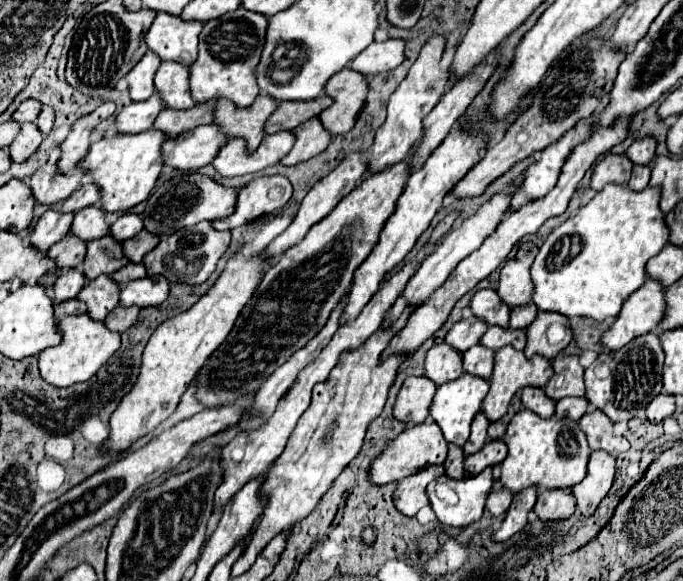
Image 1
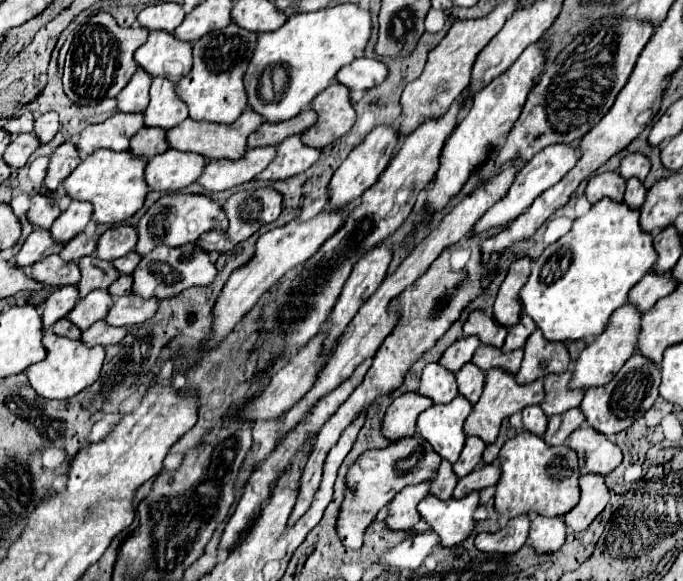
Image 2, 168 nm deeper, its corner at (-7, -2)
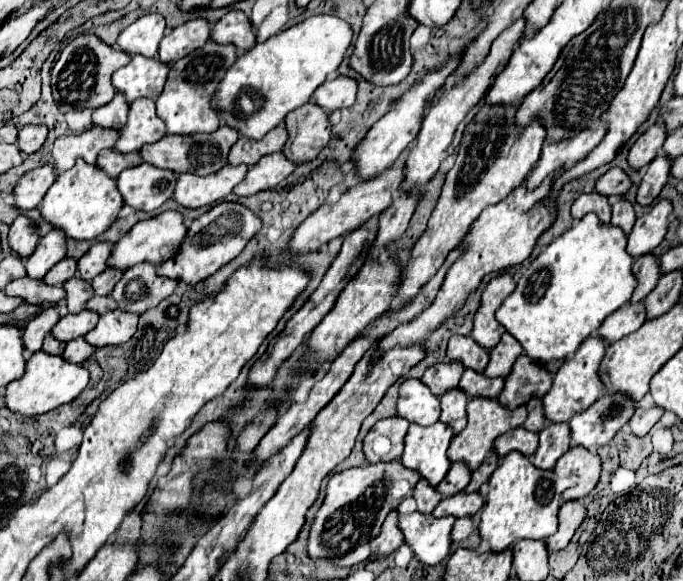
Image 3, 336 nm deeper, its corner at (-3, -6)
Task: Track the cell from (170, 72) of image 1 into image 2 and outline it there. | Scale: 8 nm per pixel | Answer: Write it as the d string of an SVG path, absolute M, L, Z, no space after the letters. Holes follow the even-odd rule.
M156 77L150 85L150 103L144 111L144 127L172 129L188 117L188 107L176 97L172 81Z

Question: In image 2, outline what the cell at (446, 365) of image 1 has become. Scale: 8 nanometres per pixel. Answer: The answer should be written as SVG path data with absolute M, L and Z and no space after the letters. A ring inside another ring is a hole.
M428 363L420 375L416 393L432 399L434 405L444 405L456 397L456 377L454 373L444 373L438 363Z

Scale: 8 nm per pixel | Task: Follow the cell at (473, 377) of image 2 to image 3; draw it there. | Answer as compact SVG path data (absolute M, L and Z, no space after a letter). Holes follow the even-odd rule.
M460 387L448 389L448 393L440 397L440 403L442 403L440 421L452 425L454 433L460 433L468 421L468 415L466 415L468 397L464 397L464 391Z

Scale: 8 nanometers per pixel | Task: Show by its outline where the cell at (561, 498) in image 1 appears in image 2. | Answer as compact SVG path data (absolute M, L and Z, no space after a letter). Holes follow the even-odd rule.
M534 517L534 521L530 521L528 541L536 555L558 551L564 539L566 539L566 525L562 517Z

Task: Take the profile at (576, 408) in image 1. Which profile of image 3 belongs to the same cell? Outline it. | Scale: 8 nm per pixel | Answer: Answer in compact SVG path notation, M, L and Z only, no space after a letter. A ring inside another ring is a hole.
M550 423L540 431L540 445L532 457L532 463L540 469L552 469L566 451L570 449L568 423Z

